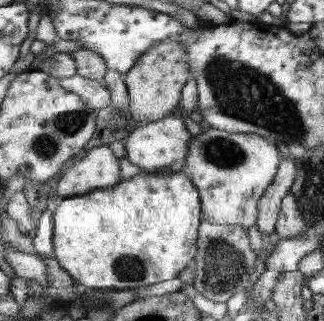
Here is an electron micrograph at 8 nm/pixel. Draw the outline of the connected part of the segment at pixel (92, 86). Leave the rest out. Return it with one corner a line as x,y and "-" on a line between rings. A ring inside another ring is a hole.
78,74
68,78
58,77
57,81
68,92
73,92
80,96
95,111
111,104
111,90
108,90
103,82
90,80

